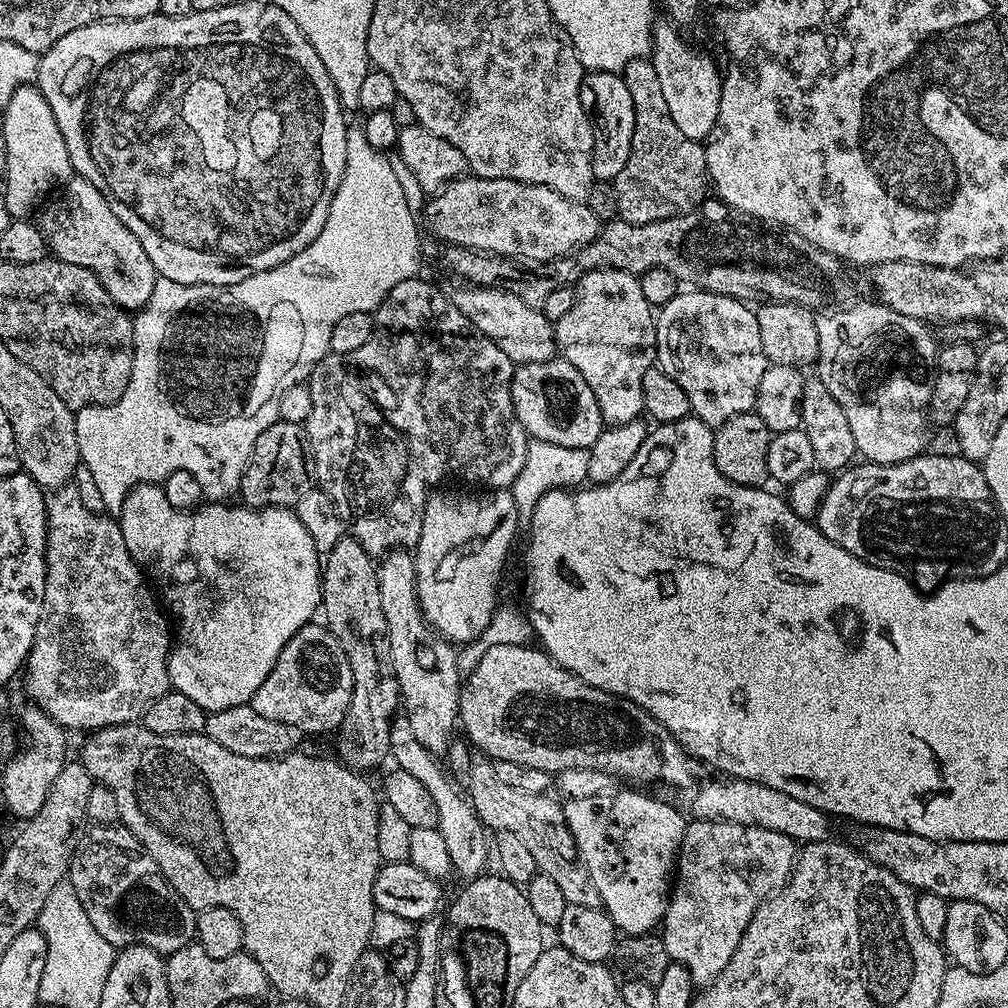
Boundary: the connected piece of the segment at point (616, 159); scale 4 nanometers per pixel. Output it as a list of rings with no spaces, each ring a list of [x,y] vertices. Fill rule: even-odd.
[[[585,71],[584,81],[580,87],[580,97],[582,98],[582,106],[586,110],[589,120],[592,121],[592,137],[594,138],[594,146],[592,147],[592,174],[597,181],[615,181],[618,174],[622,174],[622,166],[626,166],[626,161],[630,158],[630,146],[634,142],[634,102],[630,98],[630,90],[626,90],[626,82],[623,75],[619,72],[589,72]]]

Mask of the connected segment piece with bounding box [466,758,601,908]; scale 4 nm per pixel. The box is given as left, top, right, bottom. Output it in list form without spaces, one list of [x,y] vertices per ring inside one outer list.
[[[480,758],[473,763],[470,782],[466,785],[466,796],[486,829],[496,832],[510,830],[518,834],[518,839],[530,849],[537,869],[543,875],[554,878],[555,884],[562,890],[562,894],[566,894],[570,904],[601,907],[598,890],[583,863],[575,859],[572,861],[552,841],[569,839],[568,824],[564,821],[564,809],[559,799],[551,800],[548,794],[530,794],[526,790],[517,790],[515,786],[505,786],[502,778],[498,778],[496,764],[488,758]]]

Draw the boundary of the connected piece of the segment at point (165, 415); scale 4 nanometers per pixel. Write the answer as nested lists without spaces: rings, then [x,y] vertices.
[[[349,127],[346,134],[346,170],[342,174],[342,182],[334,194],[334,202],[330,202],[330,214],[326,214],[326,226],[322,226],[322,234],[306,246],[294,258],[285,264],[274,266],[270,270],[262,270],[250,274],[237,284],[183,284],[170,282],[170,278],[160,276],[154,282],[154,294],[144,304],[144,307],[135,313],[132,326],[132,373],[128,379],[126,390],[122,398],[112,404],[95,404],[89,408],[82,408],[76,412],[76,433],[78,434],[78,450],[83,471],[88,471],[100,500],[105,504],[107,511],[112,514],[119,513],[122,502],[126,498],[128,489],[141,482],[162,482],[174,470],[186,470],[198,478],[198,486],[202,486],[205,497],[212,502],[224,502],[228,496],[236,496],[240,491],[240,479],[243,478],[244,468],[251,461],[251,452],[258,436],[267,427],[280,420],[278,402],[290,386],[302,384],[312,375],[316,364],[323,356],[329,355],[330,333],[334,325],[346,314],[359,312],[375,313],[376,307],[383,302],[386,294],[398,286],[398,282],[406,282],[417,275],[420,268],[420,232],[416,229],[417,217],[406,206],[406,197],[402,194],[402,185],[398,183],[393,168],[390,166],[388,156],[383,151],[375,149],[367,141],[363,127]]]

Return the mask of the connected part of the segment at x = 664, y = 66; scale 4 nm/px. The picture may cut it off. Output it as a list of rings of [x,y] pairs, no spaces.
[[[663,22],[664,24],[657,23],[652,30],[652,50],[650,59],[654,66],[654,74],[658,74],[658,82],[662,85],[662,95],[666,97],[666,106],[670,109],[670,118],[674,118],[674,126],[678,126],[678,130],[682,130],[682,134],[686,134],[686,138],[691,140],[699,140],[701,142],[707,141],[710,130],[714,130],[714,122],[718,118],[718,102],[720,101],[720,85],[722,83],[721,69],[716,69],[716,64],[703,52],[700,48],[695,48],[692,44],[687,44],[682,37],[679,36],[677,25],[671,22]]]

